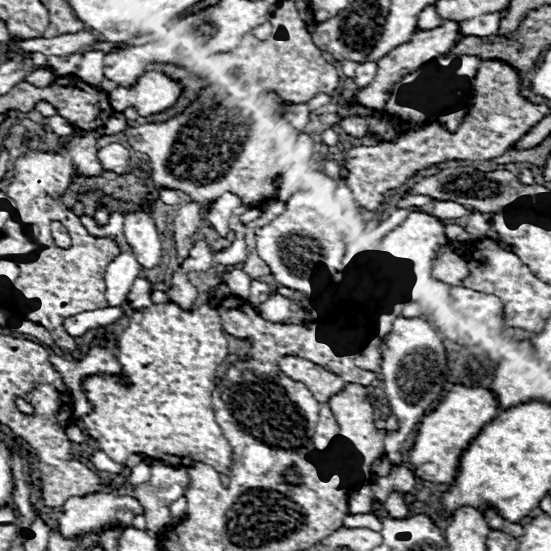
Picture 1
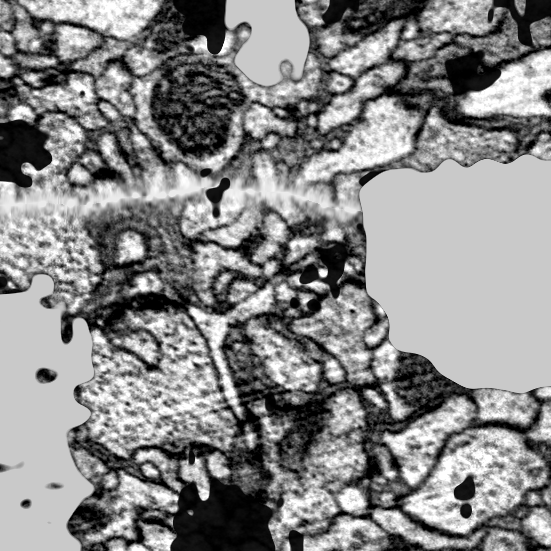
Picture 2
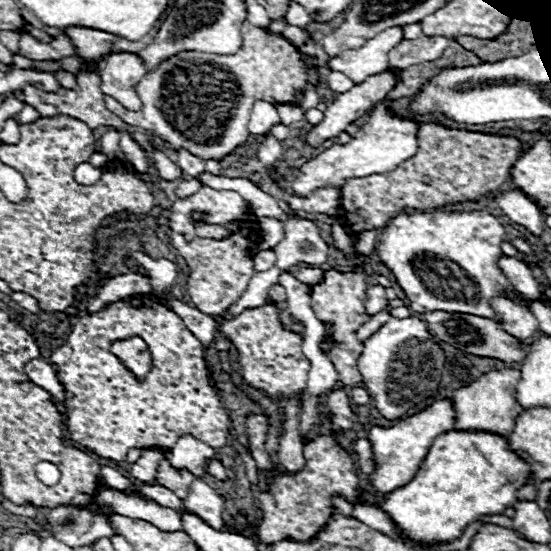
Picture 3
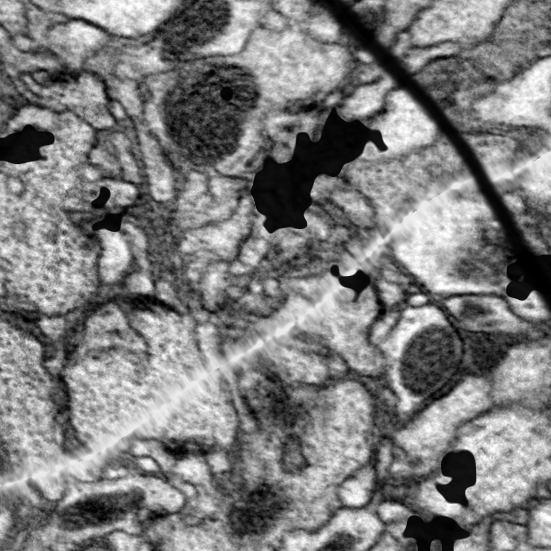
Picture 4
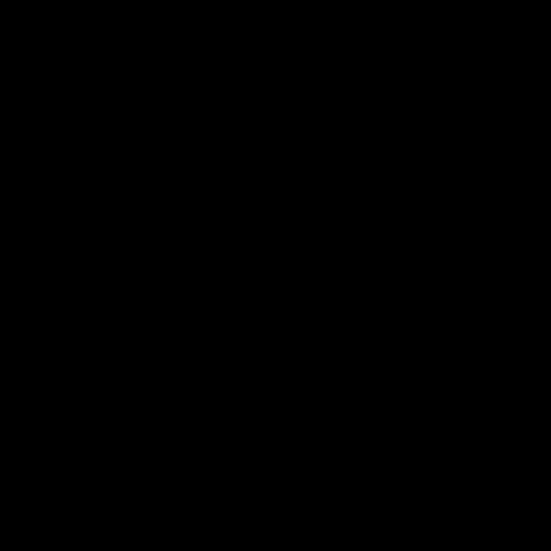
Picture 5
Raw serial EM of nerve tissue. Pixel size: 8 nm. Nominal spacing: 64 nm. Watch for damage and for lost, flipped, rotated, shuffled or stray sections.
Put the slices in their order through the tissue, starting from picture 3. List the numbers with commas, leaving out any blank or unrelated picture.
3, 2, 4, 1

